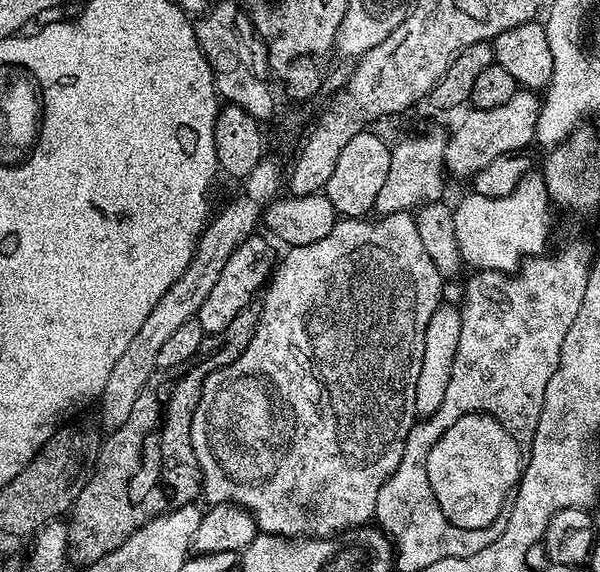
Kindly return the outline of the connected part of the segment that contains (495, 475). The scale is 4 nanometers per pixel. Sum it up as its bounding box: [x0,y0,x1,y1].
[425,413,527,533]

